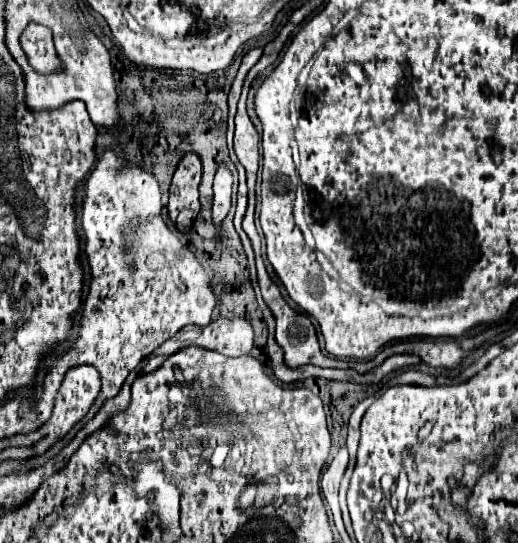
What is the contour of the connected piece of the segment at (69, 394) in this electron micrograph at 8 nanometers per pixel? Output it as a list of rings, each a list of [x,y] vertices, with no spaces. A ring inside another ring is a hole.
[[[81,365],[69,369],[59,389],[51,419],[45,423],[45,427],[37,429],[35,435],[43,439],[51,437],[56,442],[63,439],[71,431],[71,427],[87,415],[99,391],[101,391],[101,377],[95,367]],[[55,437],[61,438],[55,439]]]

